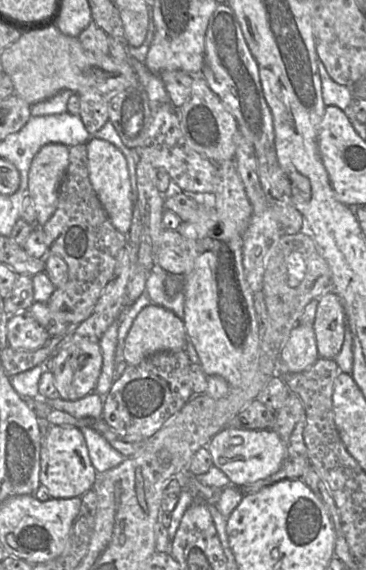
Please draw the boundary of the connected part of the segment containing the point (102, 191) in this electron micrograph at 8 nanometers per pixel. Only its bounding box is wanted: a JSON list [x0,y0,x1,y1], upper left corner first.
[85,138,132,234]

